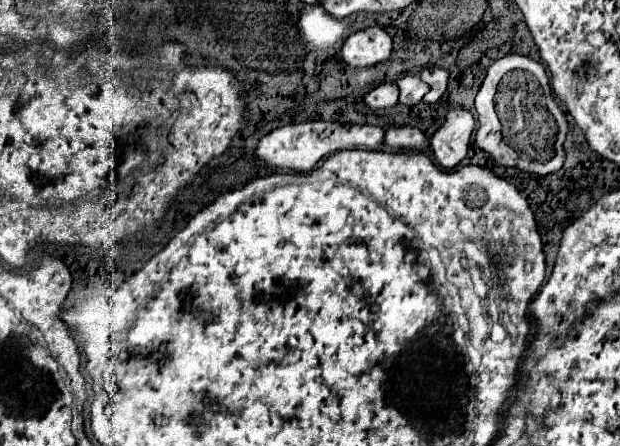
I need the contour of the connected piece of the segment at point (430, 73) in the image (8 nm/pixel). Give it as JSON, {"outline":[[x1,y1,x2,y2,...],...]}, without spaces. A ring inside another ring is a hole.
{"outline":[[424,68,420,78,430,86,430,92,424,96,426,104,436,104,442,94,446,92,446,82,448,82,448,72,444,68]]}

